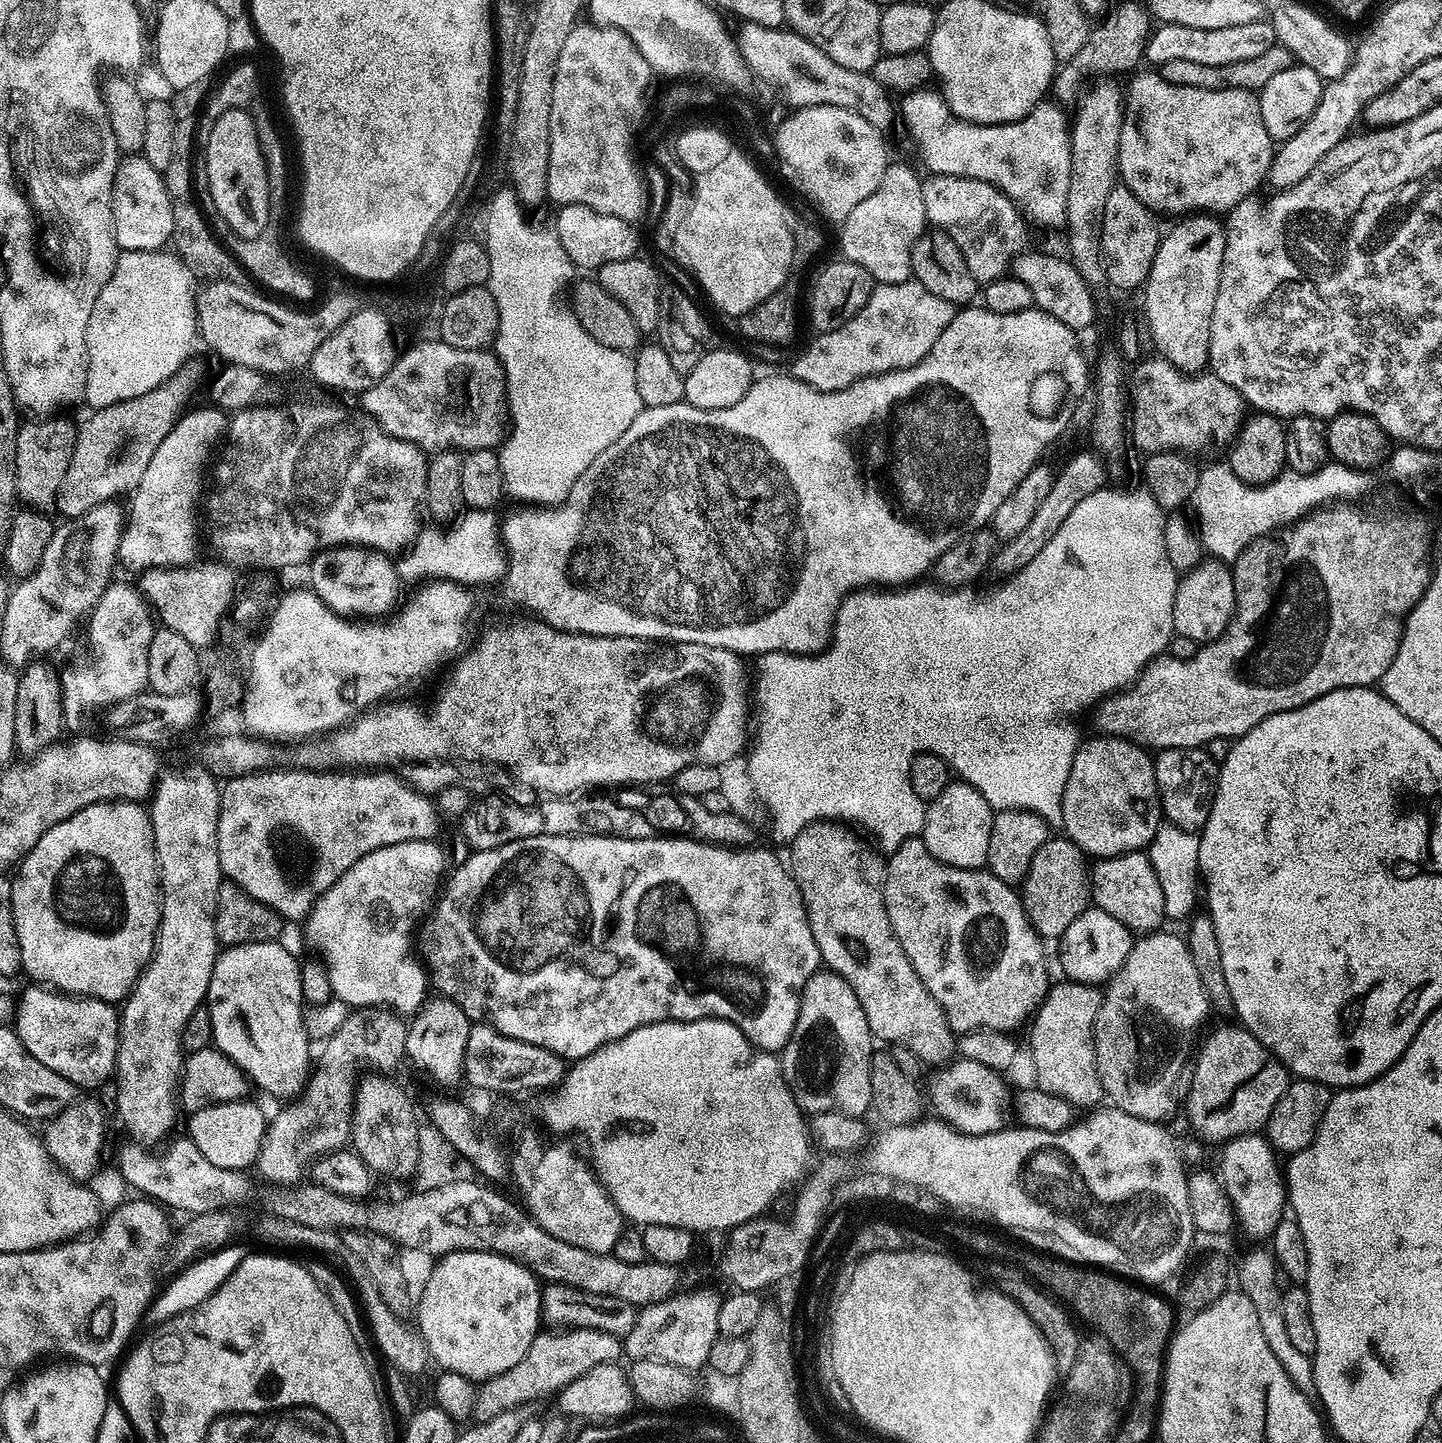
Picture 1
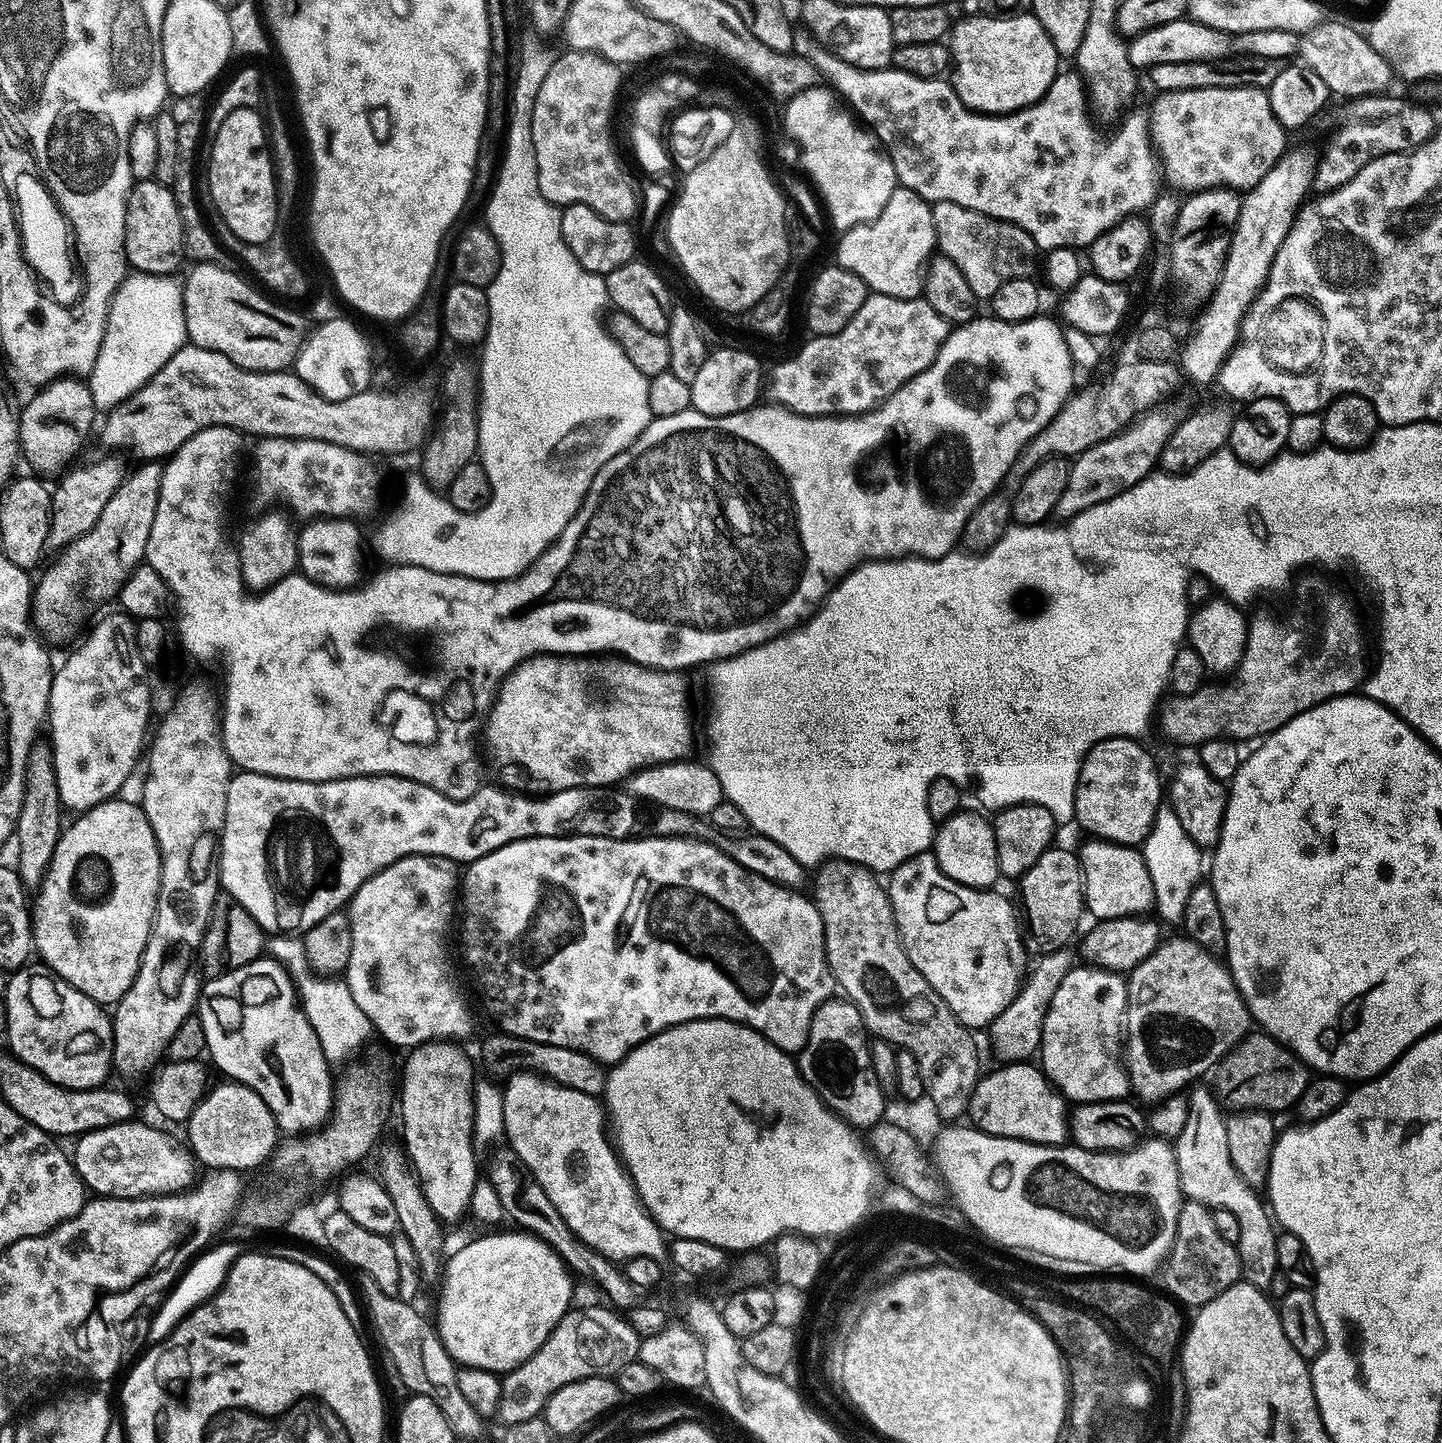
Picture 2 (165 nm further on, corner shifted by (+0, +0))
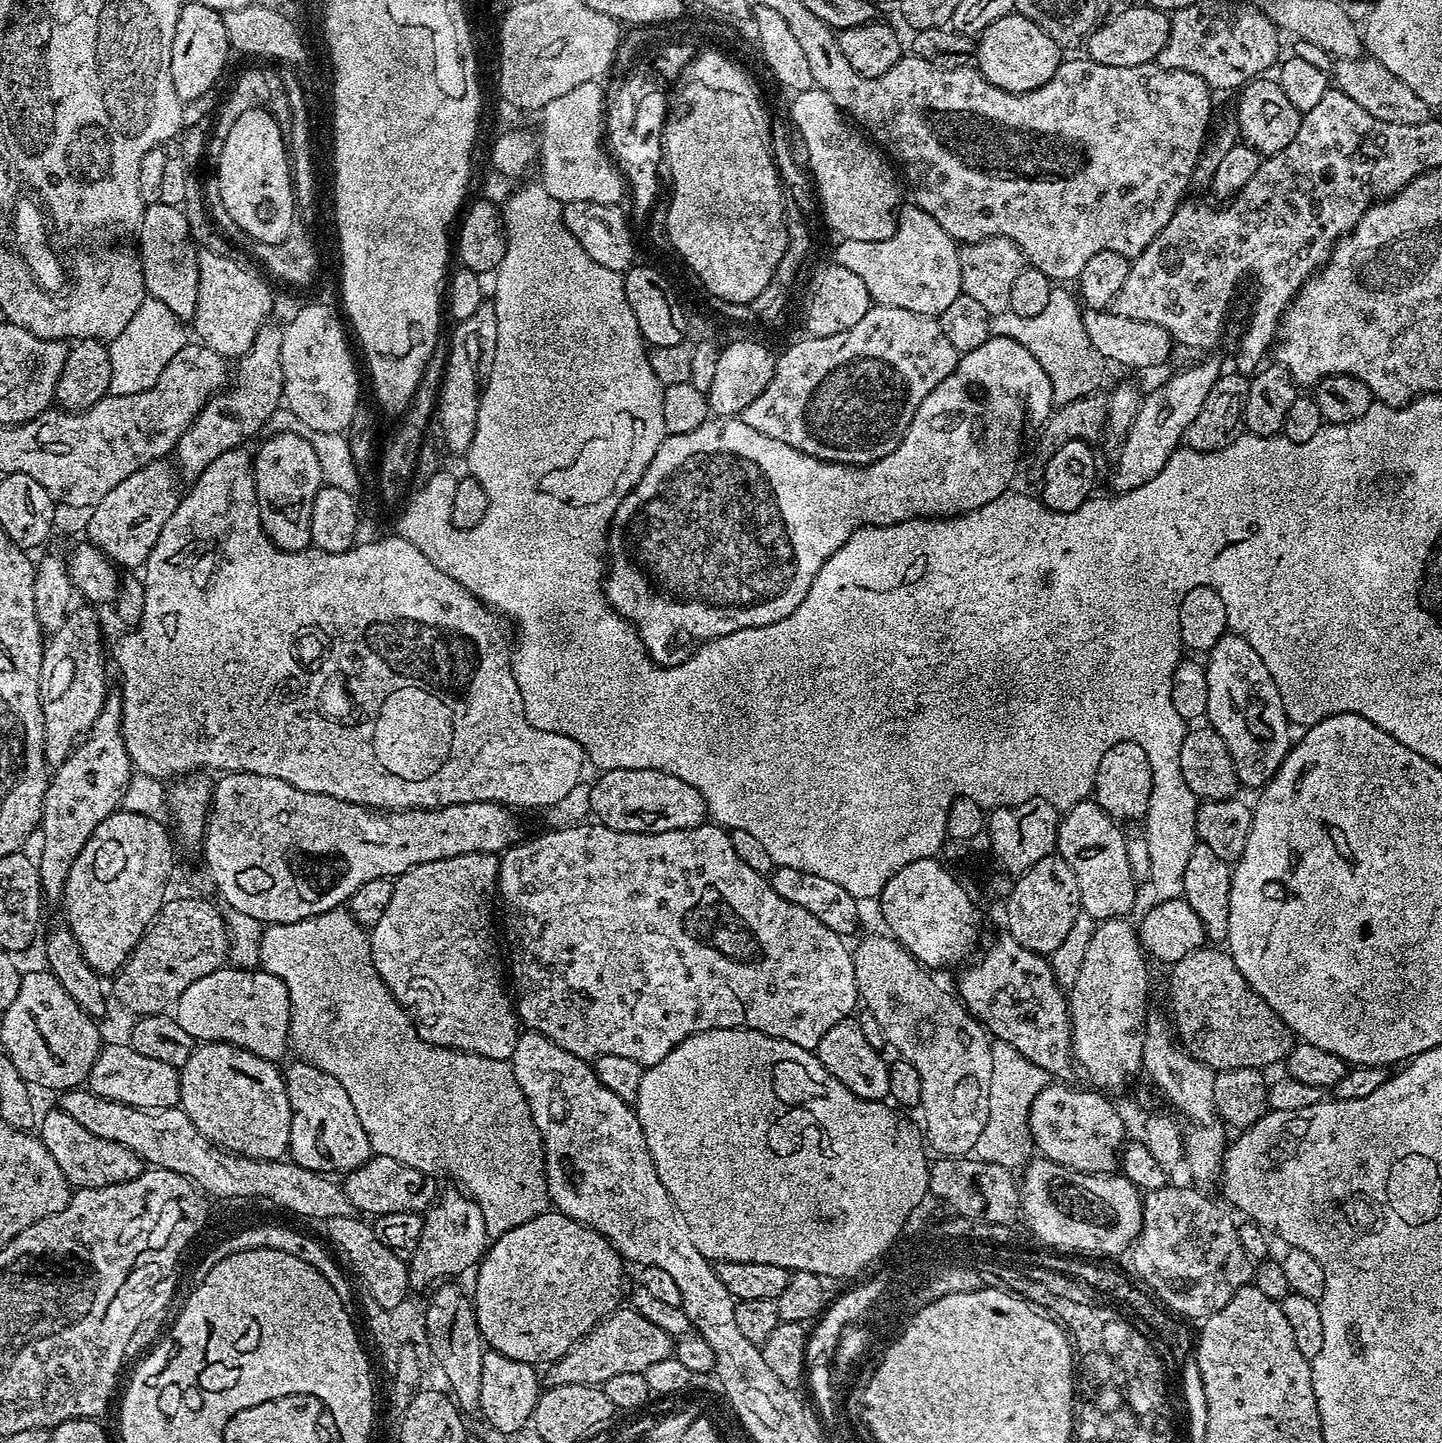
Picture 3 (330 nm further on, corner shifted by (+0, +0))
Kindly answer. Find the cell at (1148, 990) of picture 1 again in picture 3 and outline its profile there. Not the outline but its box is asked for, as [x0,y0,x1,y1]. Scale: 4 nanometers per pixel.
[1168,946,1294,1072]

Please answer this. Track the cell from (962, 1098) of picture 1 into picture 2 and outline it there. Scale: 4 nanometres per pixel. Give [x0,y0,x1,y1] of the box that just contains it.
[967,1062,1070,1145]

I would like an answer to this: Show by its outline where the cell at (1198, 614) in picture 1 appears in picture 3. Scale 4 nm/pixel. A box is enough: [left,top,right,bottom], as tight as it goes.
[1206,630,1294,789]

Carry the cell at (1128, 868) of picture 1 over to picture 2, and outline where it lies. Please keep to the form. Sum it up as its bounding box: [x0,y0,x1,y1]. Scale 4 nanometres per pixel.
[1078,838,1154,920]

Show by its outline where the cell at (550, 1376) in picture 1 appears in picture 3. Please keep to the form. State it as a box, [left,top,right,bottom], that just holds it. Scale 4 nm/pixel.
[547,1307,674,1386]

